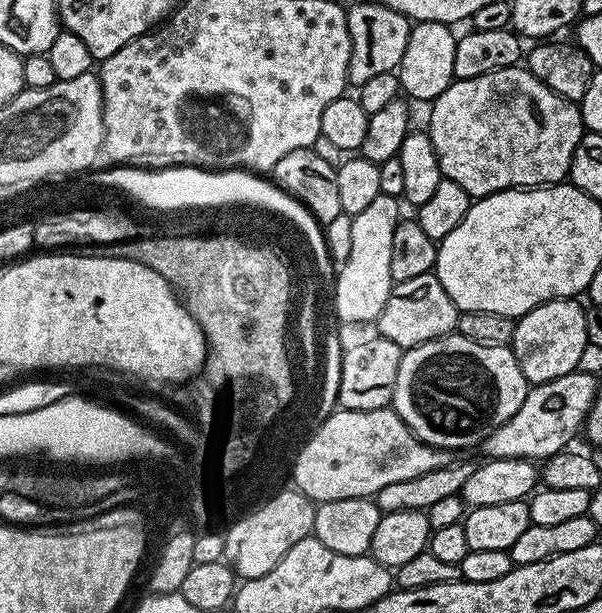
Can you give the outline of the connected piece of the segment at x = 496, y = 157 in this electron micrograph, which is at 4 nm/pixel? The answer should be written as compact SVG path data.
M524 66L494 70L490 74L482 74L478 78L453 79L451 86L437 100L431 101L430 108L432 108L432 113L428 116L426 131L429 138L434 142L434 150L438 154L443 179L458 182L458 186L462 186L462 190L466 190L468 195L473 198L489 196L495 192L504 192L510 188L525 189L549 186L563 181L572 165L574 150L586 131L579 107L573 101L554 94L554 90L550 90L545 84L538 82L538 78L534 78L534 74Z

